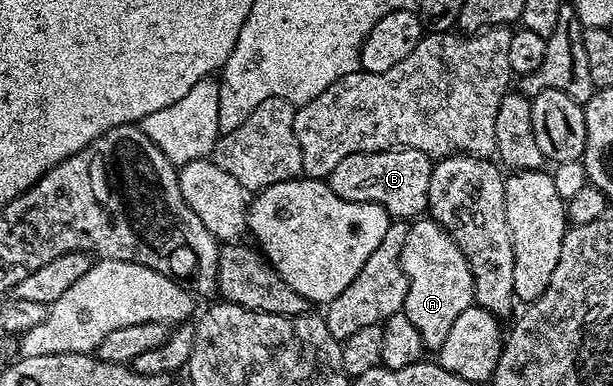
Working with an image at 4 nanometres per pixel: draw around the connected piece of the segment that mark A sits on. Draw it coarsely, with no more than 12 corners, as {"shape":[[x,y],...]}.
{"shape":[[428,215],[409,225],[403,311],[426,350],[474,304],[471,267]]}

